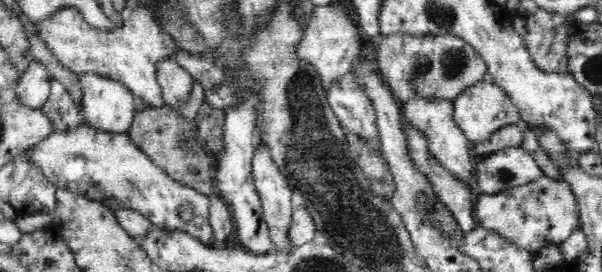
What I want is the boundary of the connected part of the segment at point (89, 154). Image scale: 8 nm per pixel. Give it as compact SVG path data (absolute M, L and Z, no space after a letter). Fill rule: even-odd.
M84 124L78 125L74 131L52 130L46 139L27 149L25 156L57 188L106 204L113 211L122 207L138 211L155 227L185 231L204 245L213 245L208 196L178 183L154 165L152 159L132 143L127 133L98 131Z

